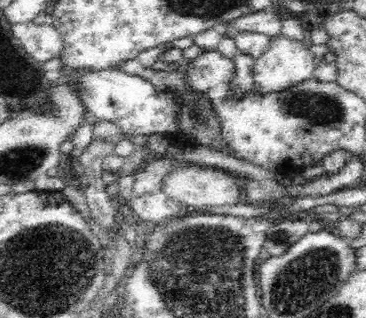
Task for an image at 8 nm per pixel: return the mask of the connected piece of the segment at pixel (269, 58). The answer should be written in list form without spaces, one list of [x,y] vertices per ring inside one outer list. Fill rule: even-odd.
[[[282,34],[272,37],[266,51],[255,59],[255,90],[284,91],[289,85],[312,78],[317,67],[314,58],[304,41],[288,39]]]

